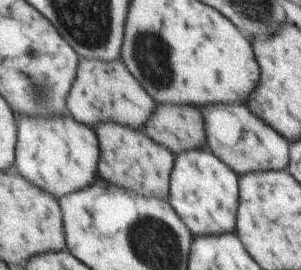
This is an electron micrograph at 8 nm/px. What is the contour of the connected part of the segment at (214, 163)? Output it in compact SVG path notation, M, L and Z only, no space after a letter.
M209 148L185 150L174 156L173 172L169 180L171 208L181 217L193 236L235 233L237 230L237 206L239 206L238 176L213 154Z

